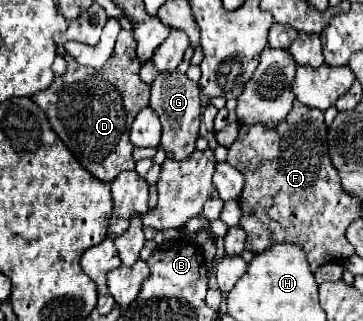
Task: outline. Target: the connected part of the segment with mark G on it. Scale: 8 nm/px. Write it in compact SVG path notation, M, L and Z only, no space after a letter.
M160 72L156 80L152 82L152 96L150 96L150 108L158 112L162 122L162 140L160 146L166 150L170 158L186 158L194 152L194 144L200 130L200 86L186 78L186 74L180 72Z

